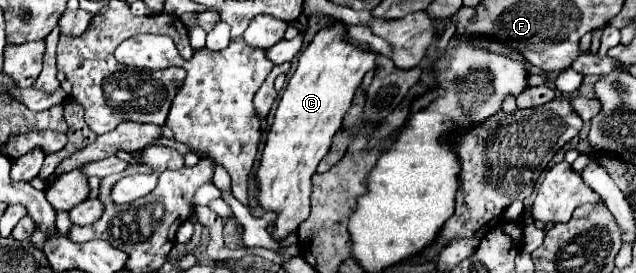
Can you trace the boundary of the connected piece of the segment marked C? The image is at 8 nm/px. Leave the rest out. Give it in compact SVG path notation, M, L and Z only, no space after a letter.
M339 20L321 28L299 56L297 70L279 100L257 170L257 198L261 206L279 212L279 218L275 220L275 240L295 232L309 216L311 176L315 174L317 164L327 156L333 136L343 126L343 116L349 112L363 76L369 70L375 70L379 54L353 46L347 38L347 26Z

